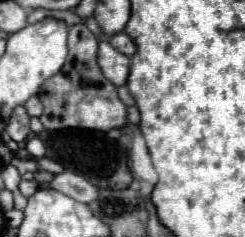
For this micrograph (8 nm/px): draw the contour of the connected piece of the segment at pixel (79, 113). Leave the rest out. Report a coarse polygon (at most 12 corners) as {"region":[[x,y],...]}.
{"region":[[86,24],[40,90],[46,130],[108,132],[128,108],[98,66]]}

